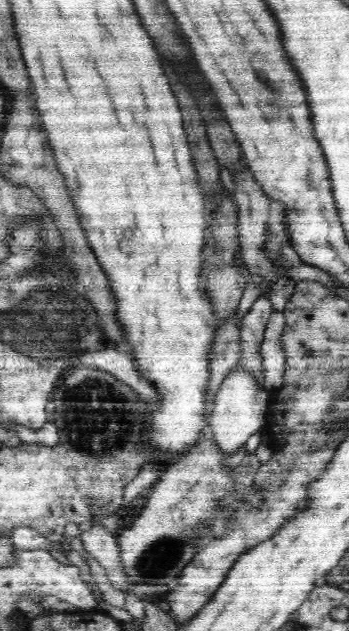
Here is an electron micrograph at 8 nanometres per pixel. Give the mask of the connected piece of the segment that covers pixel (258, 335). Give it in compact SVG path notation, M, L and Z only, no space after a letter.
M262 294L251 306L241 321L241 365L253 376L254 382L264 387L264 369L262 369L262 355L260 344L264 340L266 326L272 314L272 304L266 295Z

